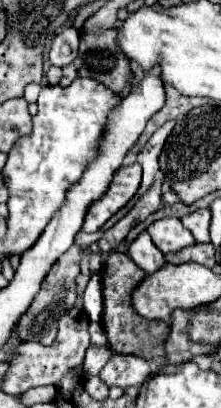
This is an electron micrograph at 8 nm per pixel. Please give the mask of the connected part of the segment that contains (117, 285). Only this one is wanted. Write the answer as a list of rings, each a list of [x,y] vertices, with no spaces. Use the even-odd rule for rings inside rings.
[[[110,252],[106,262],[104,262],[102,276],[104,276],[102,326],[104,326],[104,332],[108,336],[110,348],[114,352],[120,352],[120,354],[134,354],[134,356],[142,356],[142,358],[164,356],[164,340],[168,336],[168,326],[164,322],[150,322],[150,320],[140,318],[140,314],[136,314],[132,304],[130,304],[130,294],[132,294],[134,286],[146,274],[130,260],[128,254]]]

